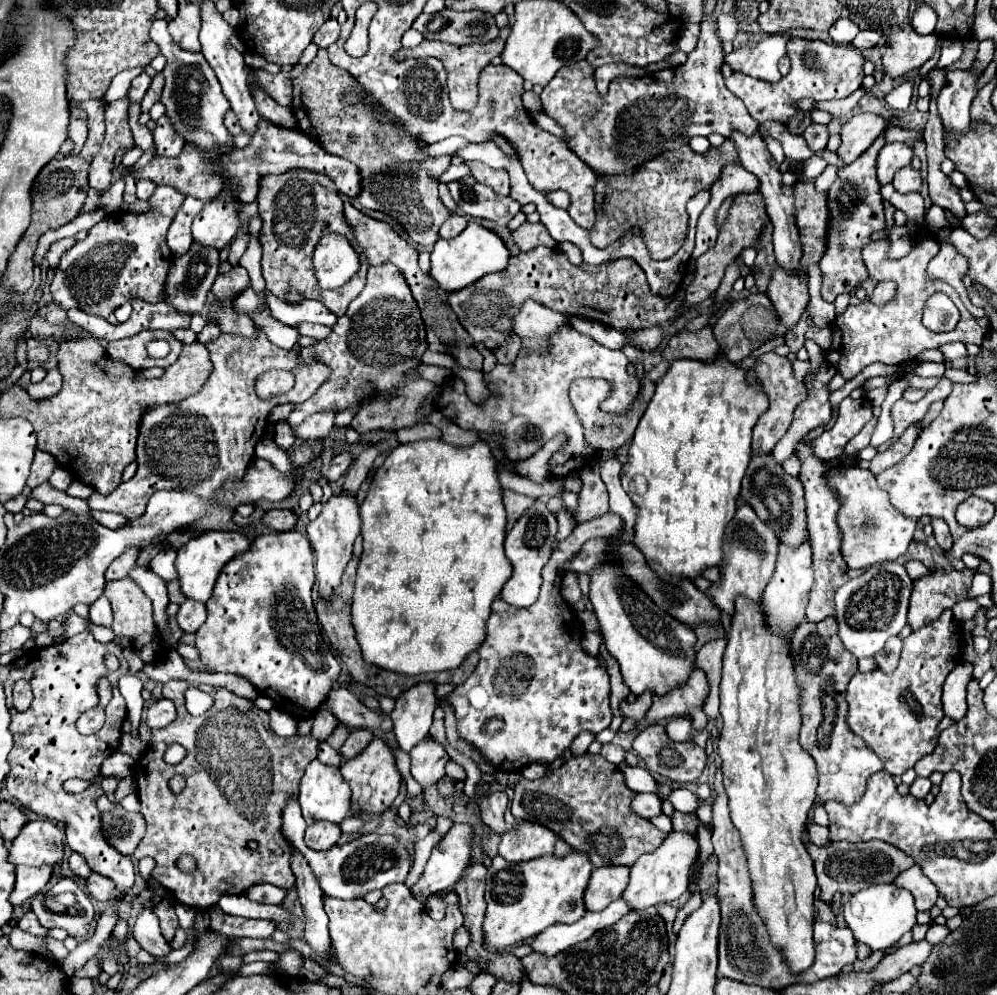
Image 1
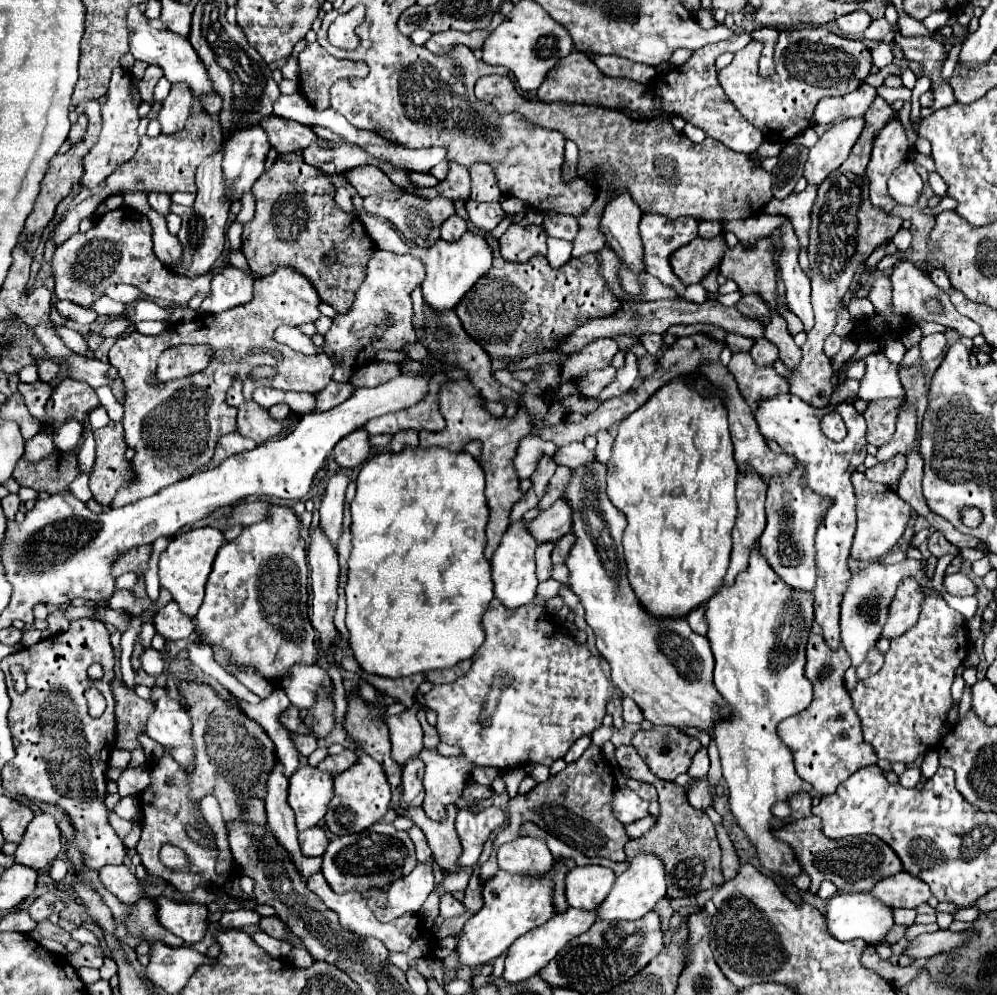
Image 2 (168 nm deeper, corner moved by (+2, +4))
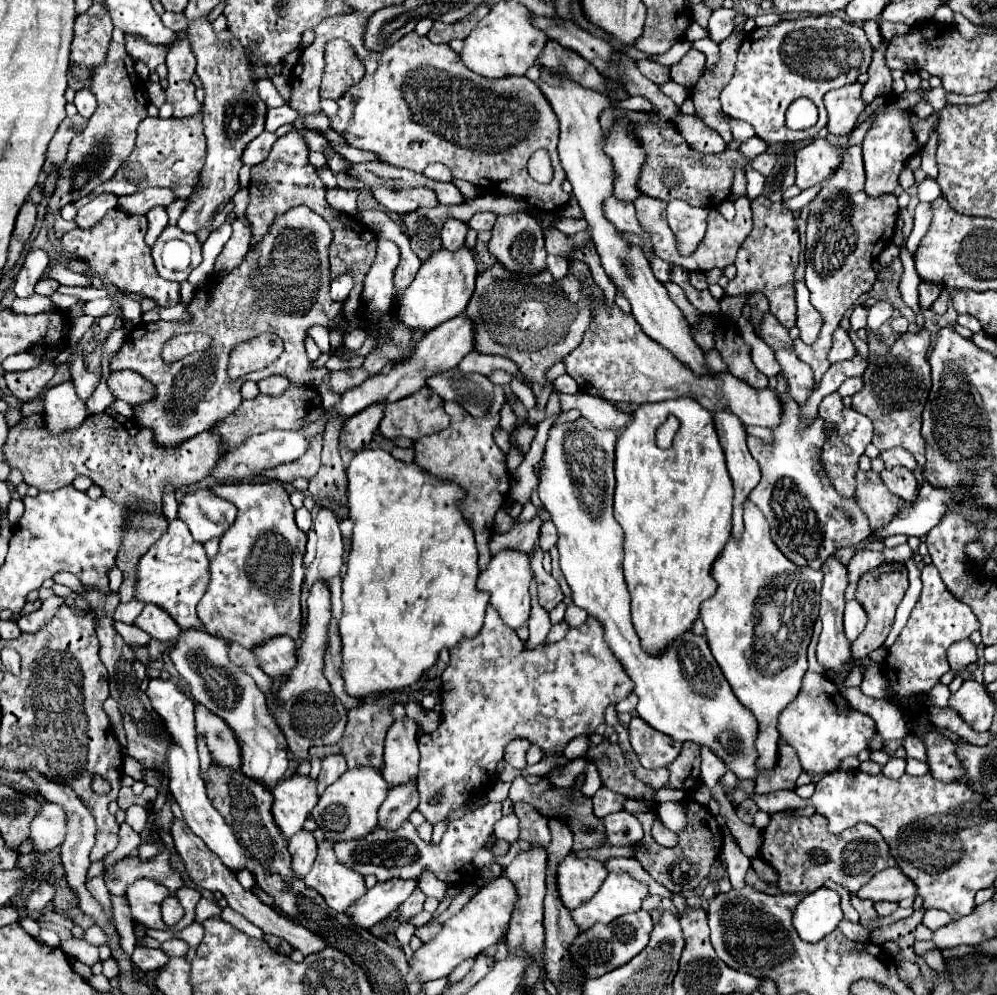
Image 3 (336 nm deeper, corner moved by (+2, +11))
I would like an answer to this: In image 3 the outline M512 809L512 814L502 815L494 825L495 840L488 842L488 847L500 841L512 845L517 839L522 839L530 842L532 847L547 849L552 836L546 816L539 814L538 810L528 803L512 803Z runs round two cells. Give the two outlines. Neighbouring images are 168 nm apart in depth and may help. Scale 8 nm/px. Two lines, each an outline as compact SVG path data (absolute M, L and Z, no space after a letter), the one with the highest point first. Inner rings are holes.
M512 803L512 809L520 820L520 839L530 842L532 847L547 849L552 836L546 816L539 814L538 810L528 803Z
M515 813L502 815L501 819L494 825L493 836L495 840L488 842L488 847L499 843L500 841L509 842L509 845L520 839L520 820Z

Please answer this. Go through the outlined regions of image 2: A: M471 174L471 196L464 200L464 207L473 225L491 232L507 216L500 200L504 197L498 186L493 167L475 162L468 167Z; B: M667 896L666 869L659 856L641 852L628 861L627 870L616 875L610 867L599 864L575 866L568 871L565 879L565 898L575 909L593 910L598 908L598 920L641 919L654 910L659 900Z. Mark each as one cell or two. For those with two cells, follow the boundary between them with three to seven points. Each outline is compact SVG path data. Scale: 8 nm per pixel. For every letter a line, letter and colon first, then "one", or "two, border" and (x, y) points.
A: two, border (470, 198), (477, 201), (499, 202)
B: two, border (618, 875), (605, 898), (598, 905), (598, 908)

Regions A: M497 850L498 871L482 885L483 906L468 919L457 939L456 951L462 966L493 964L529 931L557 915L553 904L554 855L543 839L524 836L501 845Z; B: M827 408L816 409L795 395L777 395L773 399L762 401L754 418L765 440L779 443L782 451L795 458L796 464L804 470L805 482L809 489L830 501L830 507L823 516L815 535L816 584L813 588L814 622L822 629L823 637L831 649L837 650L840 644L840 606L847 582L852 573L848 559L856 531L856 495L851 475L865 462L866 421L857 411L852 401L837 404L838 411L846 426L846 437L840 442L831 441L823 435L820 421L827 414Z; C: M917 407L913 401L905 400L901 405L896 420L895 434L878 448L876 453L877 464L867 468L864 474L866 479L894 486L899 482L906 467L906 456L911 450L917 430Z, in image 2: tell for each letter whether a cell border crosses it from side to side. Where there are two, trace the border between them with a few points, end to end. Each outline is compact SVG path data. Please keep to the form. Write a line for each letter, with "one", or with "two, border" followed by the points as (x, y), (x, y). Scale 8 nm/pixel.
A: two, border (500, 869), (506, 870), (509, 873), (531, 874), (534, 876), (552, 869)
B: one
C: two, border (905, 456), (902, 453), (897, 453), (884, 461), (878, 462)

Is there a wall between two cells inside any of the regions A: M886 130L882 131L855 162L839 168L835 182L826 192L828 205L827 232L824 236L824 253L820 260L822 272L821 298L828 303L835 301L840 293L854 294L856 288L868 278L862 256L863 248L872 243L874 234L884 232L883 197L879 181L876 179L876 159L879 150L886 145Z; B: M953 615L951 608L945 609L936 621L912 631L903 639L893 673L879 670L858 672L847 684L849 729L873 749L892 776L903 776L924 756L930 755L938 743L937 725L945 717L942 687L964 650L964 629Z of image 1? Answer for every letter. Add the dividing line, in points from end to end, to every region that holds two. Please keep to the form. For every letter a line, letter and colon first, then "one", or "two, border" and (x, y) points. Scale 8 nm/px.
A: one
B: one

